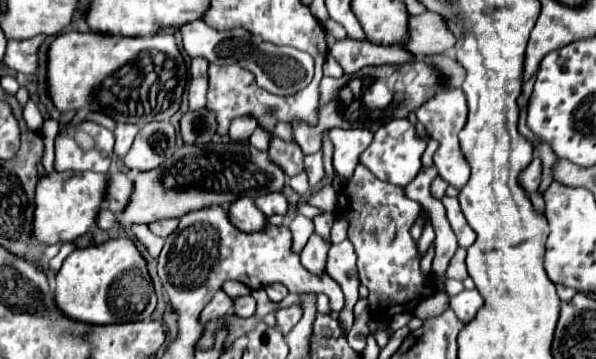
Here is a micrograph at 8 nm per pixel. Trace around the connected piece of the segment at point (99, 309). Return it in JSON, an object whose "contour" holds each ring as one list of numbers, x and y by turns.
{"contour":[[127,237,111,239,101,245,75,249,57,273,55,303,63,315,79,323,131,323,145,321,157,305,155,289,147,273,145,259]]}

